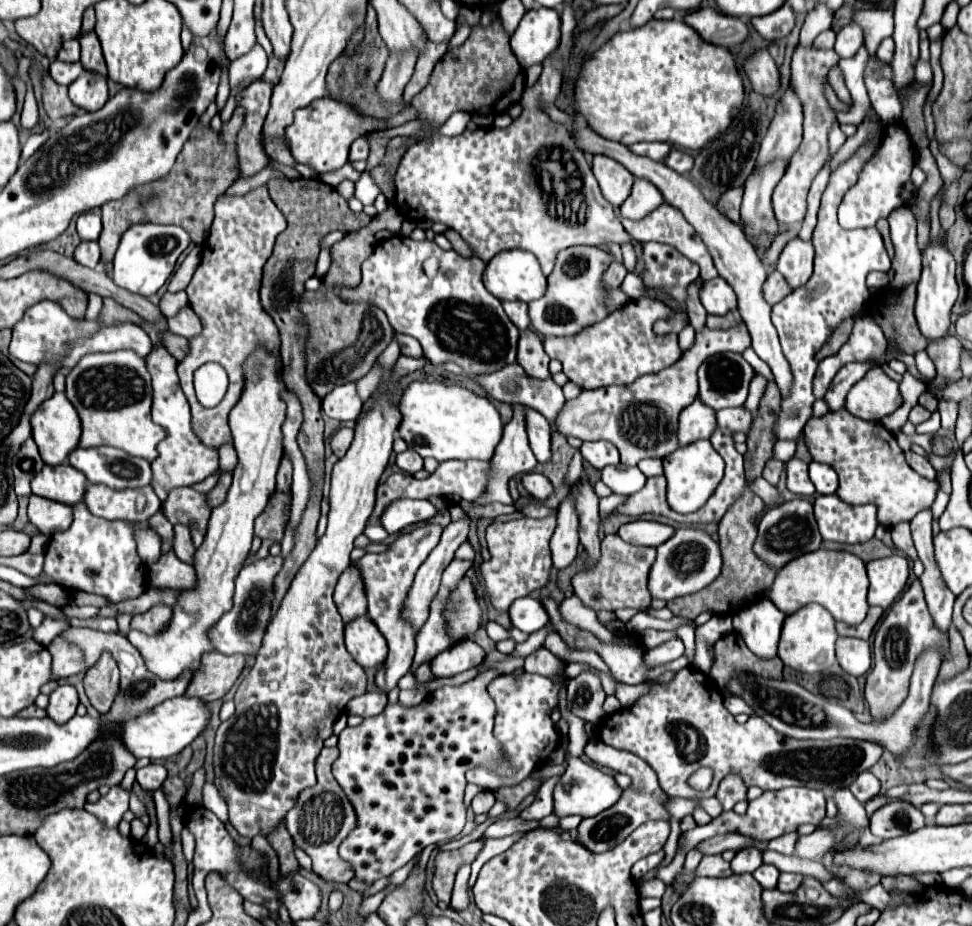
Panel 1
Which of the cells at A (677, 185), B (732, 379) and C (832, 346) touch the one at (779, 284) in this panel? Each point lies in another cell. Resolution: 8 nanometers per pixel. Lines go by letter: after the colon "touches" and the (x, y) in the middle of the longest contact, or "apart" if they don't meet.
A: touches (762, 290)
B: apart
C: apart

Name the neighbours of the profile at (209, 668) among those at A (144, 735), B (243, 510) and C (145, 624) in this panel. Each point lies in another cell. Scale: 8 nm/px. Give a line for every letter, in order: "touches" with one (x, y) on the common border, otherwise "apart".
A: touches (196, 697)
B: touches (201, 660)
C: apart

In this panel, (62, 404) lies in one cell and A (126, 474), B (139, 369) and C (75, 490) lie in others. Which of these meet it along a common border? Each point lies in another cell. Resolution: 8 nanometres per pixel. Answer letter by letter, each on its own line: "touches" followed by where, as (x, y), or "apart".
A: touches (71, 452)
B: touches (77, 415)
C: touches (56, 465)

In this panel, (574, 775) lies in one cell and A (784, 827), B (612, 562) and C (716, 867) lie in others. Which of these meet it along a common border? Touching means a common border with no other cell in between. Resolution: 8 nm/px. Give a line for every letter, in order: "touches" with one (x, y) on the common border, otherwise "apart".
A: apart
B: apart
C: apart

